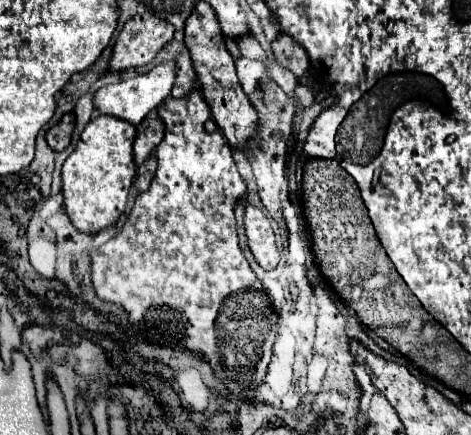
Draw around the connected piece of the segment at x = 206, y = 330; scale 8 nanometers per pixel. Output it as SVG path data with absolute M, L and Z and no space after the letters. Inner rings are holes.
M193 88L187 96L183 98L165 98L165 102L157 108L157 114L159 118L165 122L165 136L163 140L159 142L159 146L155 148L155 154L157 154L157 172L151 180L151 186L147 192L143 194L137 194L135 196L135 204L131 208L131 214L127 216L127 222L123 224L121 232L111 238L109 242L105 242L97 254L93 254L91 258L91 278L93 278L93 286L95 286L95 292L99 296L99 300L105 300L105 302L113 302L113 304L119 304L121 308L125 308L131 316L143 316L145 320L149 320L149 326L155 328L155 334L151 336L151 340L155 336L161 336L161 334L169 334L169 336L161 336L161 342L171 346L171 348L185 348L185 350L191 350L195 354L199 354L205 362L209 362L209 366L213 366L213 372L217 376L219 382L231 386L233 382L239 384L239 396L245 394L245 398L249 402L255 400L257 396L257 390L255 386L263 382L265 374L267 374L267 366L271 362L271 356L273 356L273 342L275 342L275 336L277 336L277 310L269 298L269 294L265 292L261 280L255 276L255 272L251 270L247 258L243 256L241 248L239 248L239 236L237 236L237 222L235 222L235 206L239 200L243 200L247 196L247 186L243 182L243 178L239 176L237 172L237 166L233 162L233 154L231 154L231 148L227 144L227 140L223 138L221 132L213 132L209 134L203 124L207 122L209 118L209 108L203 100L203 94L199 88Z

